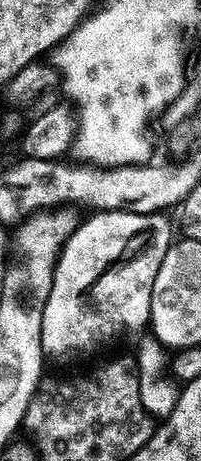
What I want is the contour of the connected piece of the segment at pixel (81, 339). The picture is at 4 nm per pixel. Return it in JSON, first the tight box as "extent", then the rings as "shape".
{"extent":[41,212,173,360],"shape":[[[100,212],[94,214],[82,221],[75,233],[67,239],[67,244],[63,248],[59,260],[55,263],[55,274],[53,276],[53,286],[49,298],[45,302],[45,314],[41,314],[41,346],[43,347],[44,357],[55,360],[75,360],[78,356],[87,356],[94,348],[99,348],[102,344],[110,342],[114,336],[119,336],[122,332],[142,333],[148,327],[151,319],[151,295],[153,294],[153,282],[159,280],[159,271],[161,262],[165,262],[167,252],[173,246],[173,235],[171,236],[171,224],[166,220],[163,214],[137,214],[136,212]]]}

